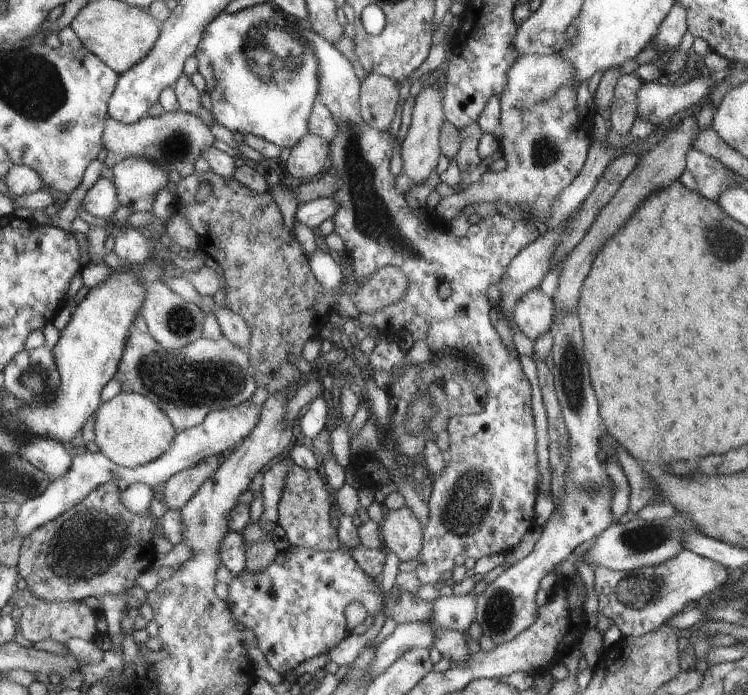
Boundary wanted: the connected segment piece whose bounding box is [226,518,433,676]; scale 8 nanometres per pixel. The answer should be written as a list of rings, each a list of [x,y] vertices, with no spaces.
[[[341,518],[341,525],[337,532],[341,540],[341,549],[335,551],[317,551],[311,548],[300,548],[290,545],[287,549],[280,551],[270,566],[262,572],[253,573],[244,569],[238,576],[233,577],[229,586],[229,595],[226,600],[235,616],[235,619],[246,628],[251,628],[259,642],[261,649],[270,666],[279,672],[281,676],[288,675],[302,662],[327,654],[348,634],[346,616],[344,610],[350,602],[360,601],[373,617],[378,612],[384,612],[386,618],[392,618],[397,625],[404,623],[428,621],[433,615],[433,601],[421,600],[415,593],[400,591],[395,598],[392,593],[382,591],[380,583],[373,576],[368,576],[363,568],[351,555],[351,550],[361,544],[357,527],[352,518]]]

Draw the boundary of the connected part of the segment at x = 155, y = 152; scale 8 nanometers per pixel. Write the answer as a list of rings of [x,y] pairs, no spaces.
[[[166,111],[159,117],[144,116],[131,125],[110,118],[104,142],[107,150],[112,150],[118,157],[145,156],[165,166],[173,177],[190,176],[194,163],[201,157],[201,150],[214,142],[214,135],[198,114],[186,111]]]

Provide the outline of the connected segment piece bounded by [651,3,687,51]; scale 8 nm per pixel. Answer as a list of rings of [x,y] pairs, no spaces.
[[[675,3],[651,44],[656,43],[661,51],[680,49],[679,44],[686,31],[687,10],[680,3]]]

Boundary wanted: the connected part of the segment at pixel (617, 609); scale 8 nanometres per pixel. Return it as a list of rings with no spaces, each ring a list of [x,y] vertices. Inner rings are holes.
[[[688,549],[663,563],[635,571],[616,571],[606,567],[596,567],[594,571],[599,611],[614,621],[624,637],[639,637],[657,631],[668,618],[687,610],[687,602],[692,601],[698,606],[705,604],[712,590],[730,581],[724,565]]]

